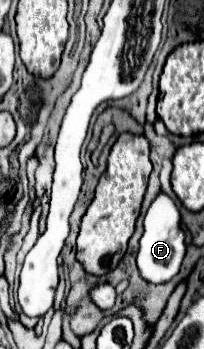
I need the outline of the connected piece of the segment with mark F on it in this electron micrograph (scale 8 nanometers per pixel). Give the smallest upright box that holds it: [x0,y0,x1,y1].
[136,193,186,283]

